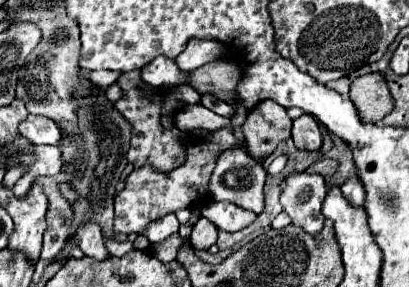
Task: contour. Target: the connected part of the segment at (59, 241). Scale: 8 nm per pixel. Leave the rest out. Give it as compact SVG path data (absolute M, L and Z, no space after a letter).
M37 178L37 184L43 184L47 198L49 198L49 210L47 210L47 230L43 236L43 250L41 260L53 260L63 250L69 230L71 230L71 204L61 196L57 182L53 178Z

